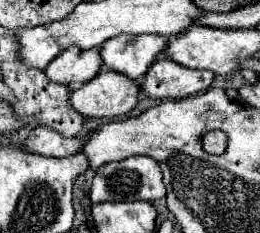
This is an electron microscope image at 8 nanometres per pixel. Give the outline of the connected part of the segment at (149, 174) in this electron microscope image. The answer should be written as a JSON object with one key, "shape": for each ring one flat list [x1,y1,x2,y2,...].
{"shape":[[148,155,128,157,116,163,108,163,100,167,92,179,90,187,90,201,104,203,104,201,156,201,166,195,160,165,156,159]]}

